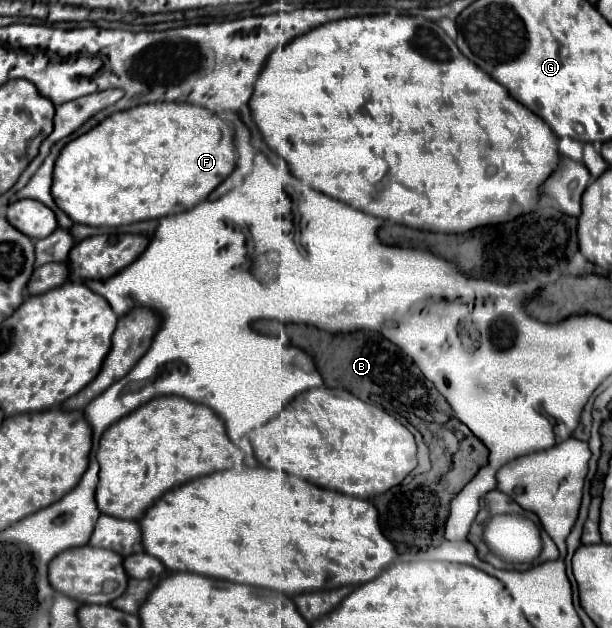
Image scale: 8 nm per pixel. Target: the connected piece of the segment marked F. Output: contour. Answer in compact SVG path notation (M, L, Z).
M153 102L153 104L141 104L123 112L115 112L107 116L103 122L99 122L95 128L85 132L83 136L71 140L63 150L61 156L57 158L57 168L53 172L53 200L55 204L77 224L87 224L87 226L123 226L123 224L133 224L141 220L153 220L177 212L185 212L197 202L203 202L235 168L237 162L237 152L233 146L233 132L229 124L217 116L215 112L203 108L203 106L193 106L189 102Z

